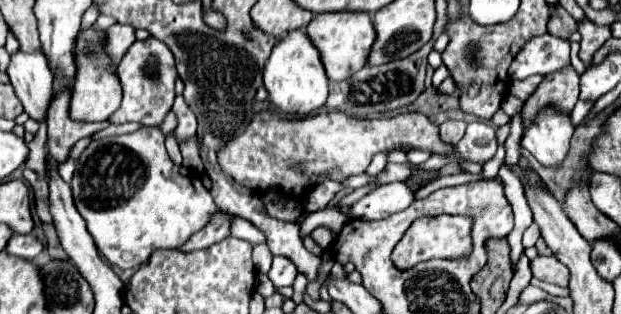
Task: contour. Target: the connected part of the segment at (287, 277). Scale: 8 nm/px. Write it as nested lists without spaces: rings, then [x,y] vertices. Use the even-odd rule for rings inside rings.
[[[275,256],[273,266],[269,270],[269,278],[275,284],[275,288],[291,286],[295,276],[297,276],[297,268],[293,268],[293,264],[289,264],[289,260],[285,260],[283,256]]]

